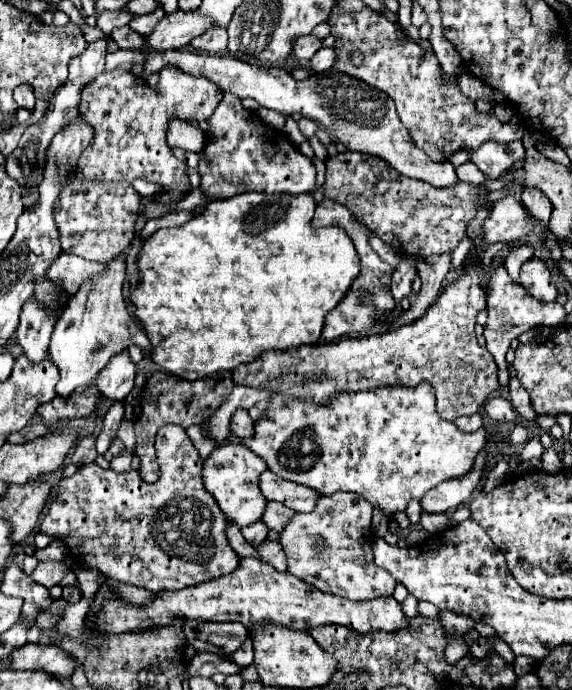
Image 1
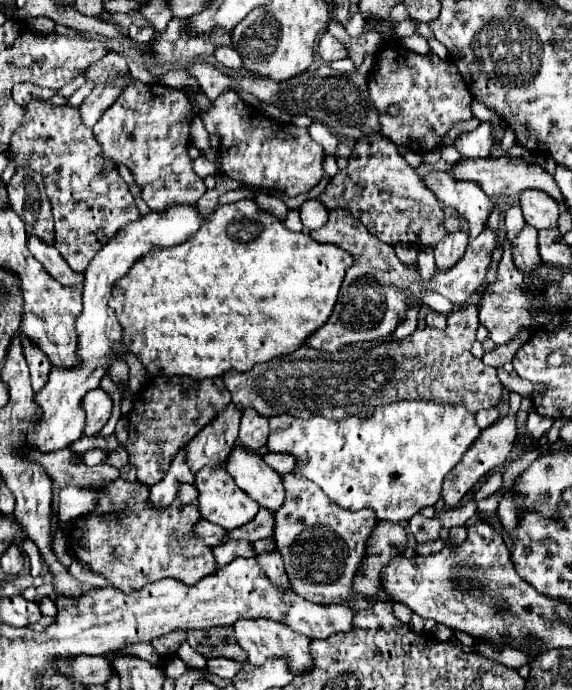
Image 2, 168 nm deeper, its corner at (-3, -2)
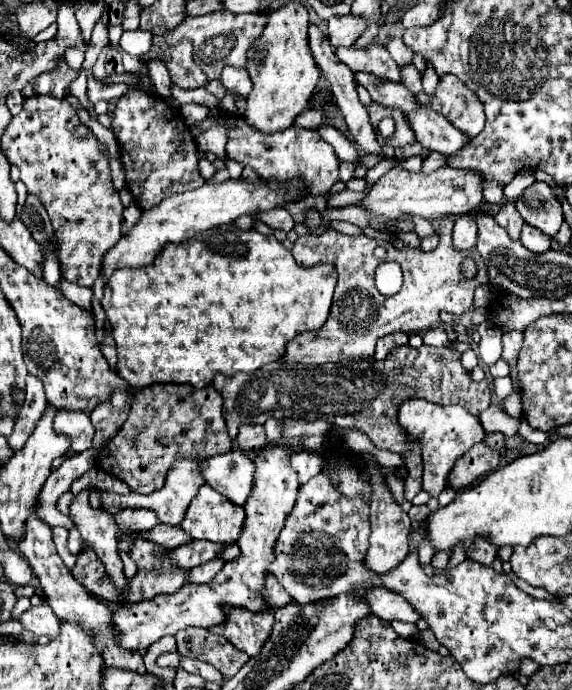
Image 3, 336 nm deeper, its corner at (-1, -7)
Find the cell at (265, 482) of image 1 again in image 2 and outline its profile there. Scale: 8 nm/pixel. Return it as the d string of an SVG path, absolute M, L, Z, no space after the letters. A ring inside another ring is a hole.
M234 447L224 465L236 485L260 507L270 511L278 511L282 507L282 477L262 461L260 453L246 447Z

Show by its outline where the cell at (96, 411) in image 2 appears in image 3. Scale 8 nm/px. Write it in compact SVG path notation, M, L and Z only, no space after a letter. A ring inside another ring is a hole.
M62 410L54 418L54 430L60 434L68 434L72 438L74 452L84 452L92 446L94 428L90 424L90 416L82 410Z

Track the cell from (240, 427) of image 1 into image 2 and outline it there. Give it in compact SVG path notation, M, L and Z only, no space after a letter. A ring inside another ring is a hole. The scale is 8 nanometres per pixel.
M246 409L240 421L240 443L252 451L260 451L266 445L268 435L268 419L254 413L254 409Z

